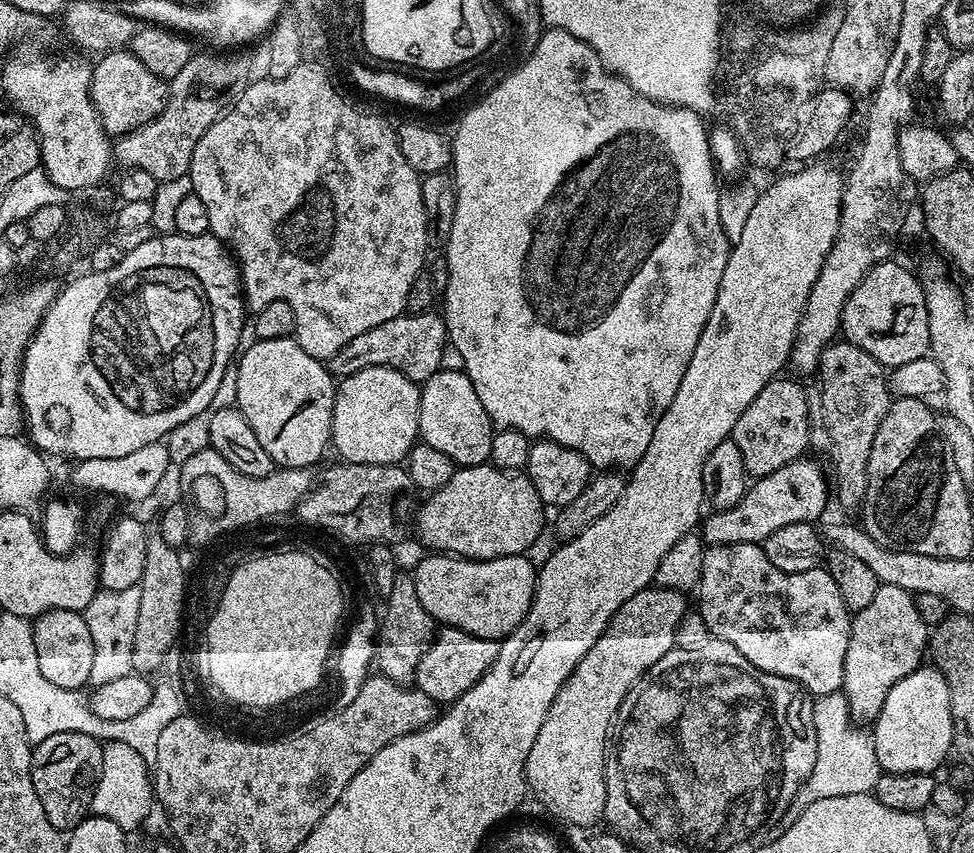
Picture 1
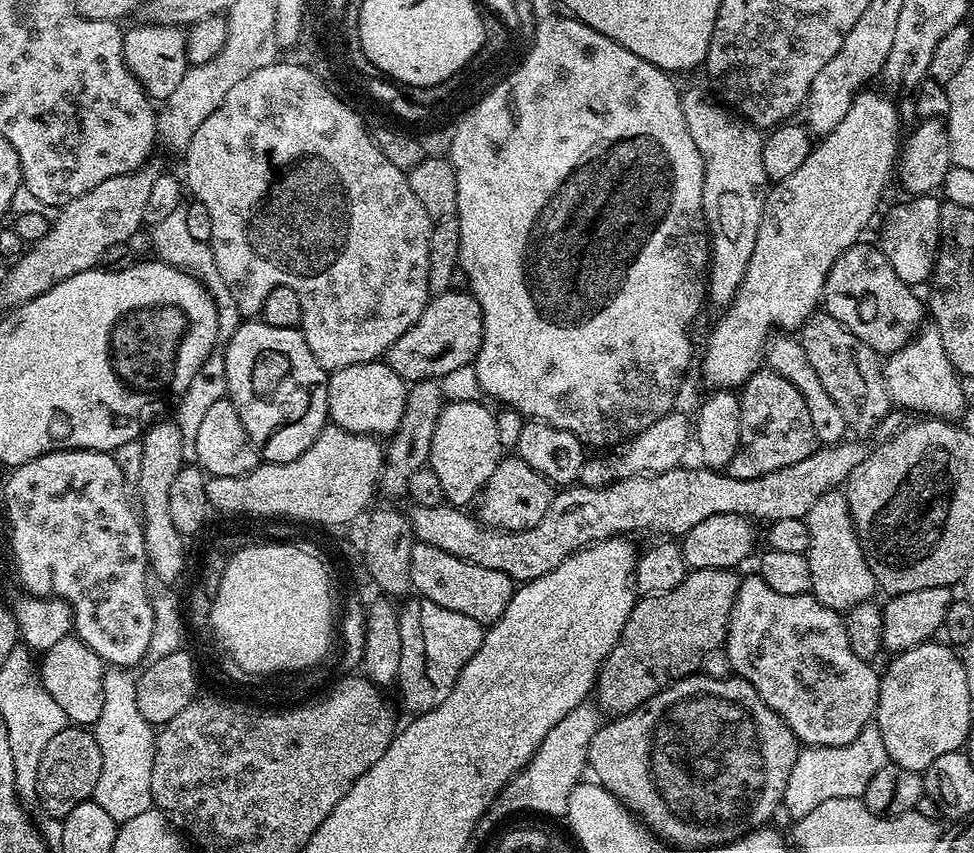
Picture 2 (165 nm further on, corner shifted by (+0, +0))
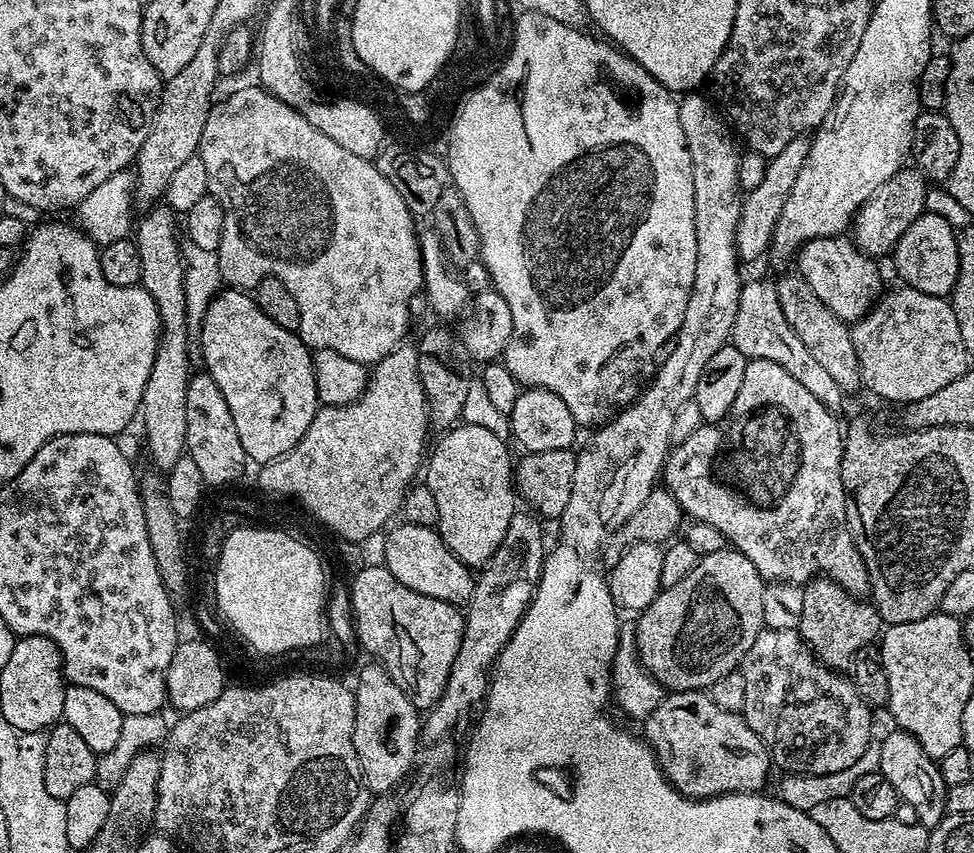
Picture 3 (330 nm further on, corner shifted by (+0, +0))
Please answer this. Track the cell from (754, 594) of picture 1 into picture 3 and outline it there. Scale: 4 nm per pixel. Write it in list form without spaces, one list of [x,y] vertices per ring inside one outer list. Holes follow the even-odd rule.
[[[765,628],[758,634],[758,638],[754,638],[754,646],[744,652],[744,661],[740,663],[739,672],[746,682],[742,711],[744,721],[748,723],[750,730],[754,730],[754,734],[758,734],[758,738],[762,738],[768,748],[771,763],[775,767],[777,764],[781,773],[793,776],[836,774],[854,766],[873,743],[873,709],[847,675],[835,668],[828,668],[817,660],[797,629]]]

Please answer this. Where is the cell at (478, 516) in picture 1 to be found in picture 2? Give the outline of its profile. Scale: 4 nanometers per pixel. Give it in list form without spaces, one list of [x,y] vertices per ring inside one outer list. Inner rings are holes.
[[[508,454],[501,459],[499,466],[490,474],[486,486],[482,489],[475,505],[474,512],[480,523],[497,530],[517,532],[538,526],[550,510],[550,502],[554,495],[554,485],[538,470],[530,470],[526,462],[522,462],[519,456]],[[480,504],[480,505],[479,505]]]

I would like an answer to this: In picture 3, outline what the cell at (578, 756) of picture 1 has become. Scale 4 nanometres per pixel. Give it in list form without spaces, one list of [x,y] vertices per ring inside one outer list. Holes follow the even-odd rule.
[[[725,546],[722,550],[711,552],[697,559],[695,566],[682,578],[682,582],[674,582],[674,586],[661,590],[654,598],[650,606],[646,606],[643,612],[635,617],[636,625],[636,650],[640,654],[640,664],[648,670],[654,679],[660,683],[665,690],[672,692],[698,692],[708,690],[711,685],[722,678],[723,675],[730,674],[732,671],[739,669],[740,663],[744,661],[744,652],[754,646],[754,638],[764,631],[764,615],[762,614],[762,594],[764,593],[764,577],[758,574],[758,566],[746,558],[746,554],[736,551],[731,546]]]

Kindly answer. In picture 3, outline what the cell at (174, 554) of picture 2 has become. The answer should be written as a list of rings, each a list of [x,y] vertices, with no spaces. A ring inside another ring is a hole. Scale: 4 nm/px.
[[[152,206],[147,209],[144,217],[139,217],[138,227],[134,232],[134,239],[138,246],[138,254],[142,254],[142,278],[140,284],[148,291],[150,298],[158,306],[160,315],[160,342],[154,354],[154,366],[150,366],[150,378],[146,378],[146,390],[142,394],[139,419],[144,419],[142,440],[146,445],[146,456],[152,459],[151,467],[167,474],[186,454],[186,386],[190,379],[188,372],[188,345],[190,339],[187,328],[186,296],[183,294],[184,260],[181,256],[182,240],[178,235],[178,216],[167,206]]]

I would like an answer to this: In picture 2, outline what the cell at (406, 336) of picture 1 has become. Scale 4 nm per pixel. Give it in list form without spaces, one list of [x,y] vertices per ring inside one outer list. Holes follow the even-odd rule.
[[[450,290],[441,296],[432,296],[422,310],[418,322],[394,342],[386,353],[389,364],[406,382],[435,380],[450,374],[458,366],[473,363],[482,346],[482,310],[468,290]]]

